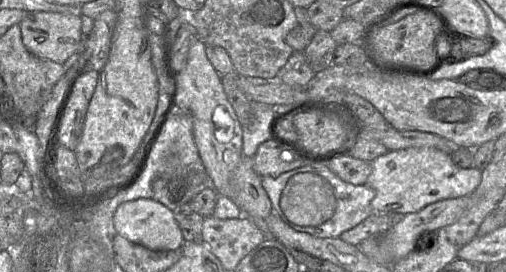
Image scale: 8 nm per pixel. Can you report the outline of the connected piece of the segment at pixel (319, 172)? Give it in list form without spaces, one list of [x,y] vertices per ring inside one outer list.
[[[309,163],[308,165],[282,173],[278,177],[261,177],[273,210],[293,229],[309,233],[319,238],[340,238],[340,235],[355,227],[372,214],[371,202],[375,191],[366,184],[352,185],[335,175],[326,164]]]

